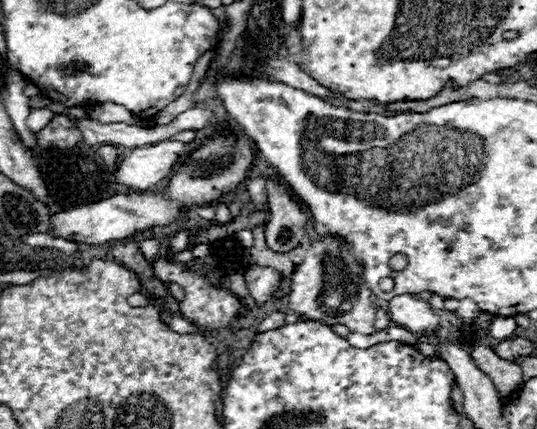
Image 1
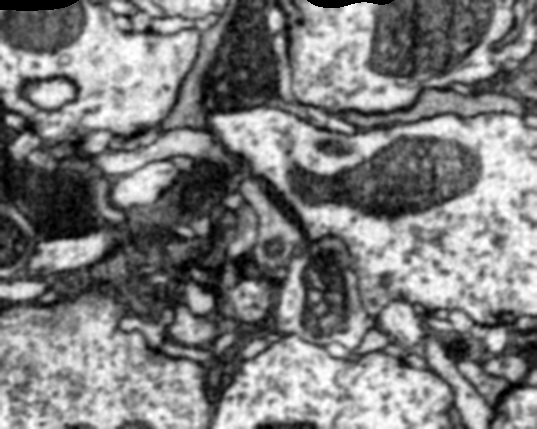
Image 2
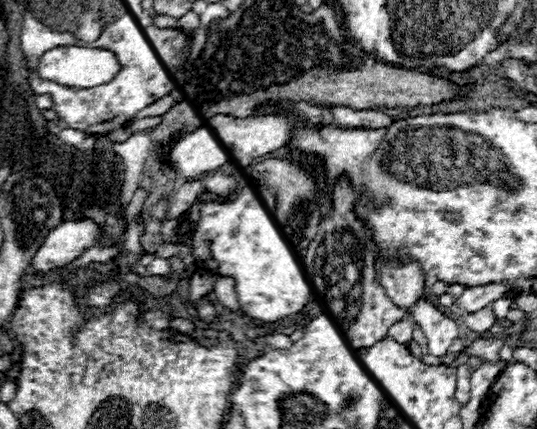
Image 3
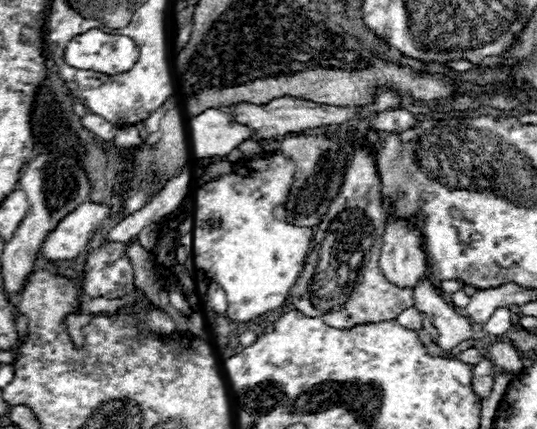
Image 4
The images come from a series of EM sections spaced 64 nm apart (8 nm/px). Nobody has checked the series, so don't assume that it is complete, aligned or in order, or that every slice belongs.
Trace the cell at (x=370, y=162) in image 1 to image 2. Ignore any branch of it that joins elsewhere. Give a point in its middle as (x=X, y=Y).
(x=459, y=216)

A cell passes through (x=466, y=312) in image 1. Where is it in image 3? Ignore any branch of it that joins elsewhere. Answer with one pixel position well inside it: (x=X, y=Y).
(x=474, y=299)

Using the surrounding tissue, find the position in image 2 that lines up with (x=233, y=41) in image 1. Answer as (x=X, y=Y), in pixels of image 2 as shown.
(x=212, y=63)

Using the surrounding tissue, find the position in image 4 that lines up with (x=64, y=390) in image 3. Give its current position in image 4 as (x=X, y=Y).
(x=60, y=384)

